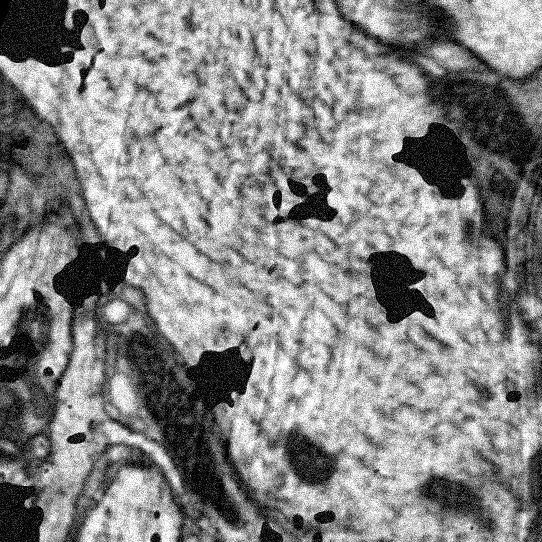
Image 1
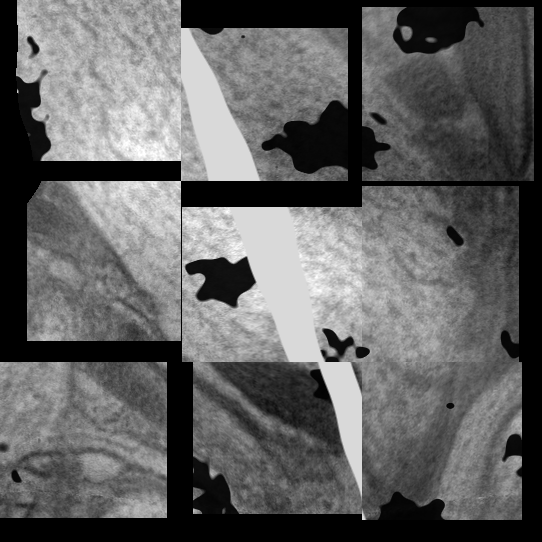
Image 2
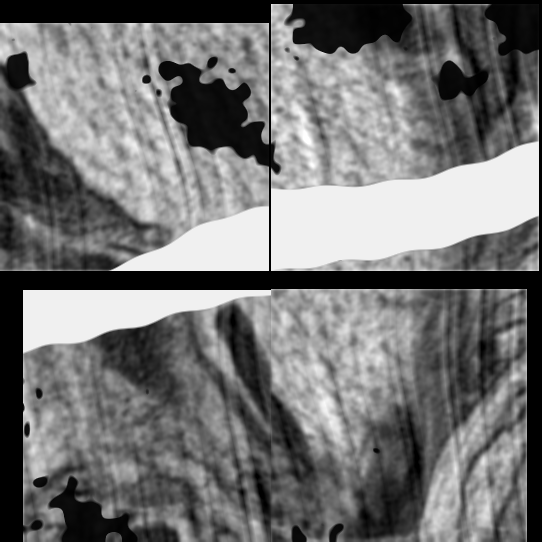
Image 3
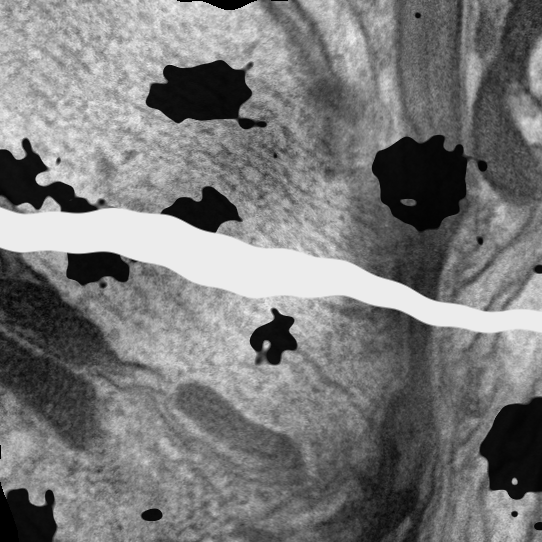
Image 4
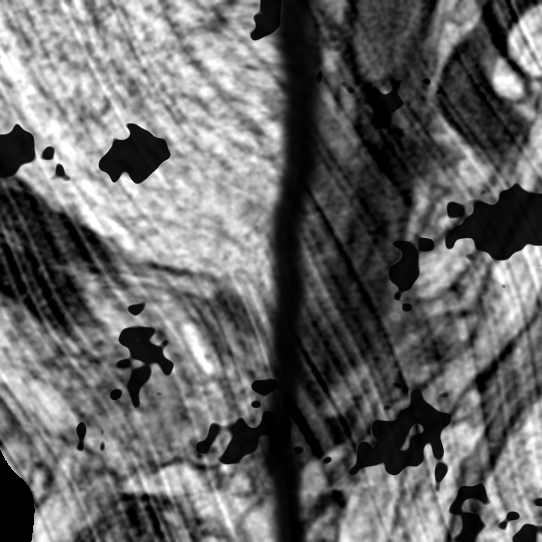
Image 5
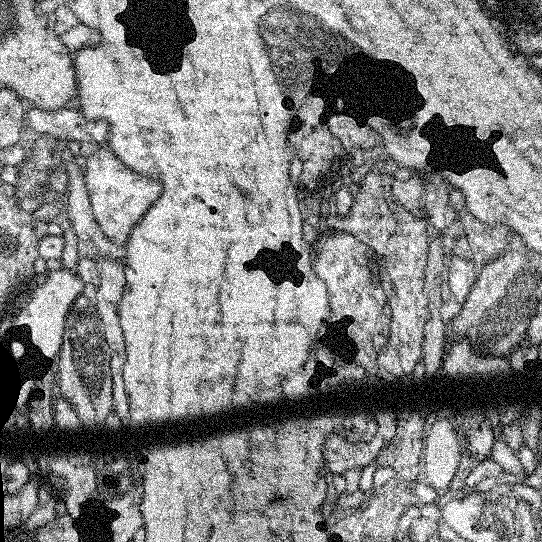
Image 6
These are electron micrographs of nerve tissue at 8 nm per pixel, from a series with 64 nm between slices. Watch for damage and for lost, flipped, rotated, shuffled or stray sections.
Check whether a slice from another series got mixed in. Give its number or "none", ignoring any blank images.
6

